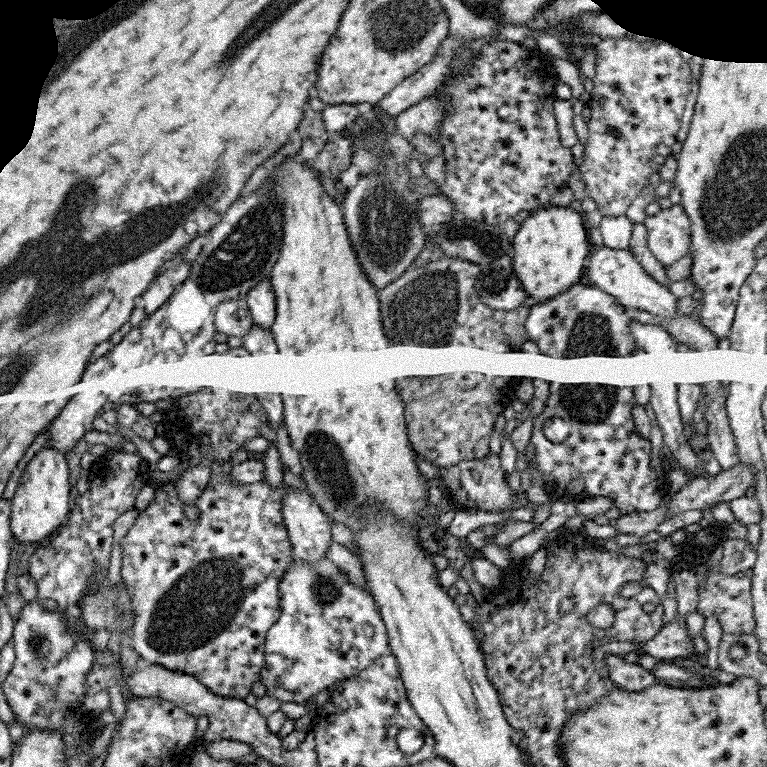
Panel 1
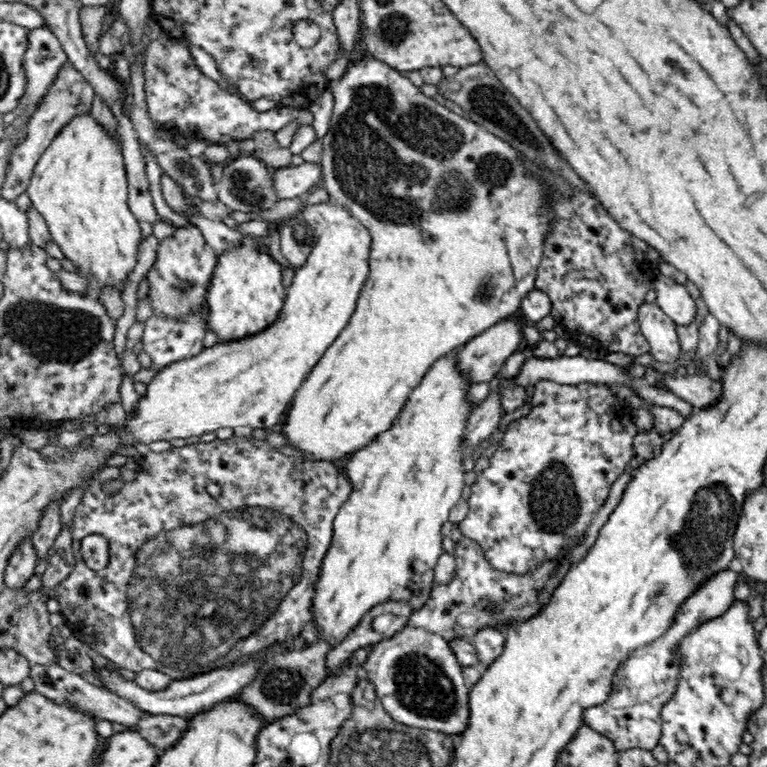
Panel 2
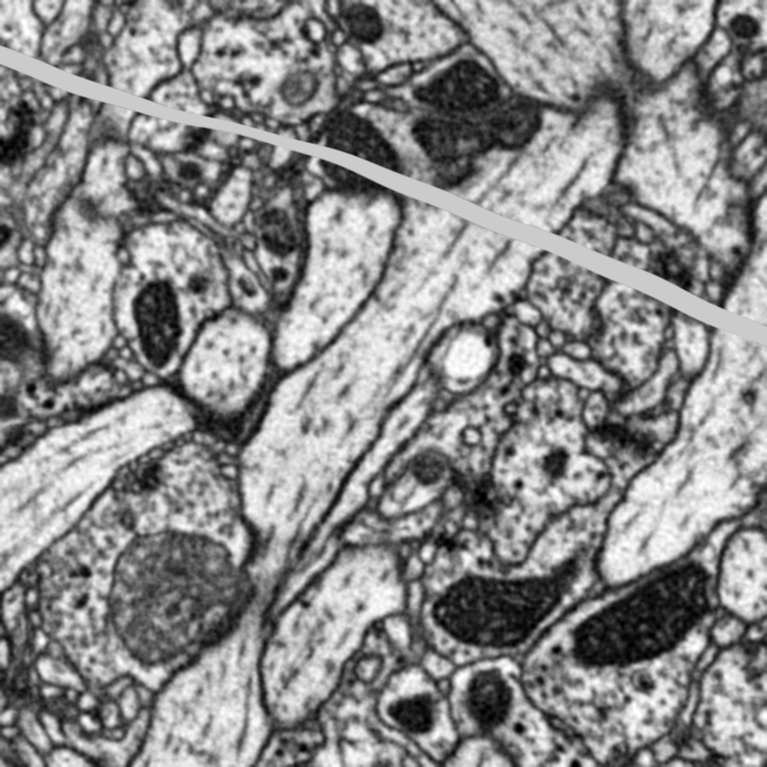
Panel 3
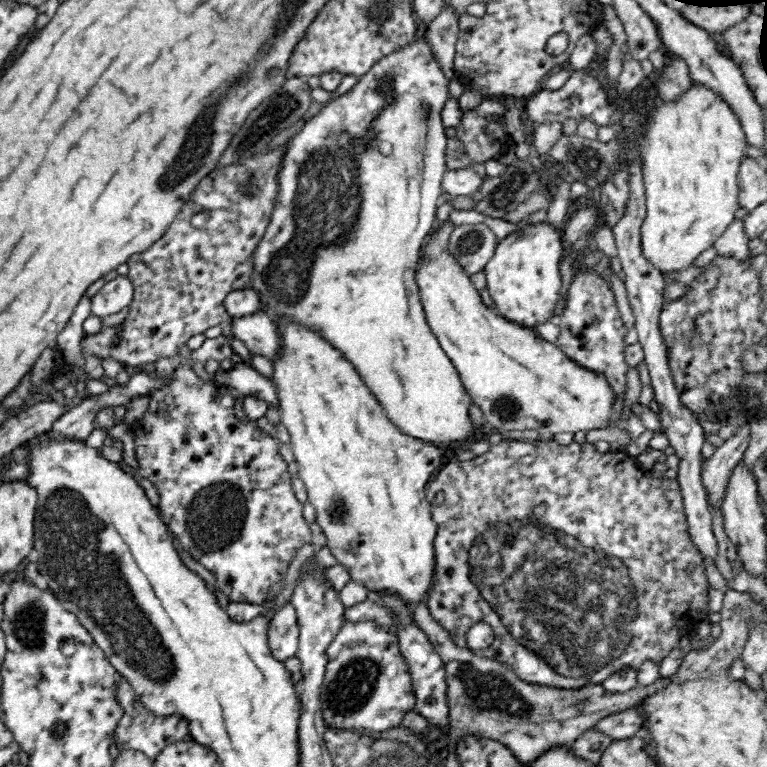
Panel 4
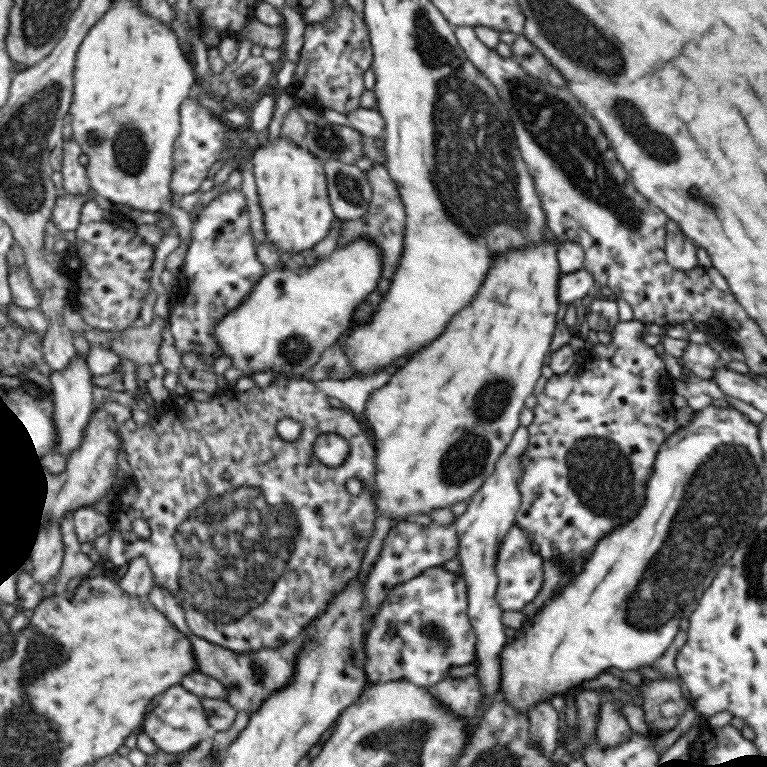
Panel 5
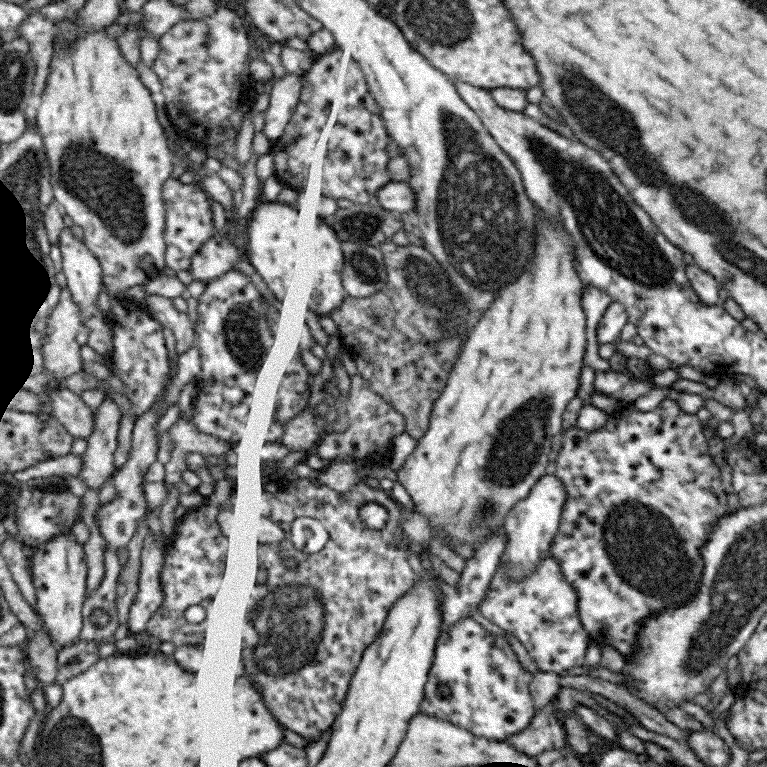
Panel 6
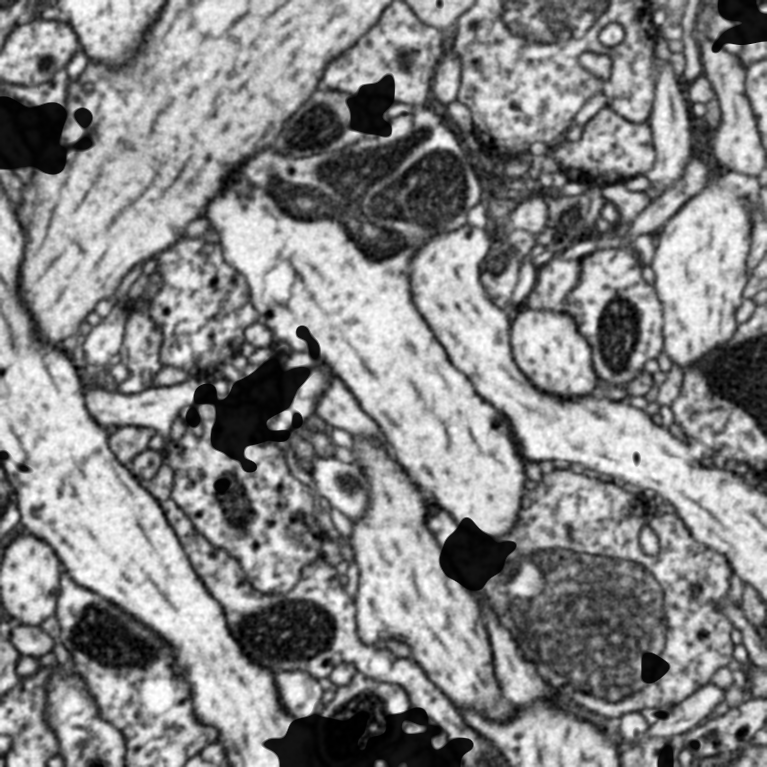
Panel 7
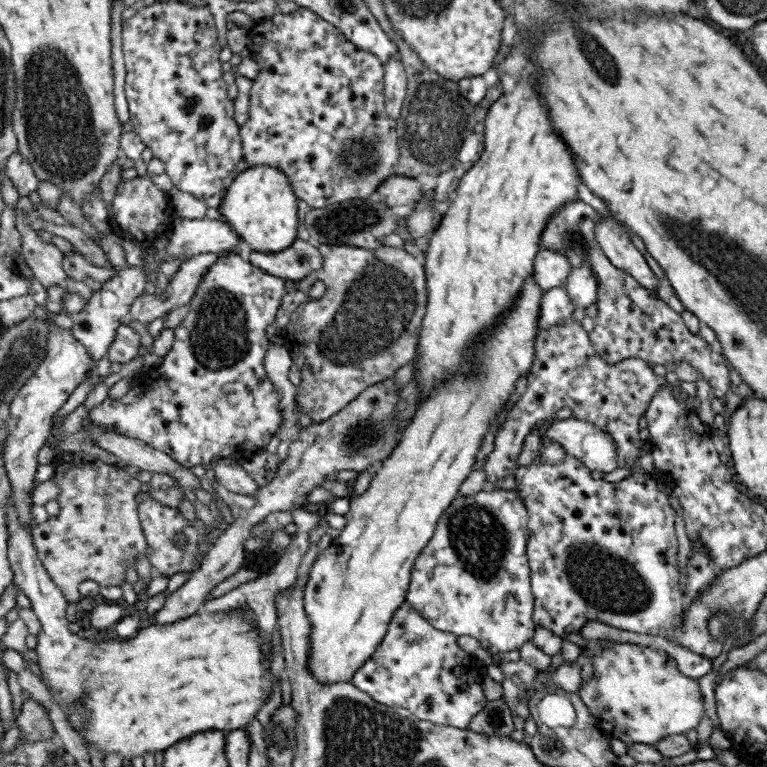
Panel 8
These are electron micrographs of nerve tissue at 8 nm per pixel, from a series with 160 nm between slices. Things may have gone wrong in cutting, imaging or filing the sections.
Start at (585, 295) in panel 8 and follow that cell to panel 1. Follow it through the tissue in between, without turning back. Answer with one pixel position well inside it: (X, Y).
(233, 317)

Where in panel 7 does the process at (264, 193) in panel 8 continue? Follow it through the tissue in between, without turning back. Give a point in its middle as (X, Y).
(550, 355)

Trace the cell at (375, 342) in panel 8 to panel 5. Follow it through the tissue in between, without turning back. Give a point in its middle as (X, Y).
(386, 226)

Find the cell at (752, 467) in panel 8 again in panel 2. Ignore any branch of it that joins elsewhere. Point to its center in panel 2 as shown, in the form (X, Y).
(763, 538)

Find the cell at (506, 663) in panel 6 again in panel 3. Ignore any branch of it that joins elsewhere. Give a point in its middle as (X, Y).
(412, 702)

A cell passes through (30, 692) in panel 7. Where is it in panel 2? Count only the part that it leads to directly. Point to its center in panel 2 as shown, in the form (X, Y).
(764, 724)

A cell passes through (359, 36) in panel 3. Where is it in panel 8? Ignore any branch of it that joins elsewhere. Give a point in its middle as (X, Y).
(443, 5)

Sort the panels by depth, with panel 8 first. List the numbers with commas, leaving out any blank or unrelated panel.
8, 1, 6, 5, 4, 2, 7, 3

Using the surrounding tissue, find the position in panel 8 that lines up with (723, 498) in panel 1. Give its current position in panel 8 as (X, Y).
(74, 433)

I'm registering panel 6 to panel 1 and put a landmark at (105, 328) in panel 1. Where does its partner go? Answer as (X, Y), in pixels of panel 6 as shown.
(756, 311)

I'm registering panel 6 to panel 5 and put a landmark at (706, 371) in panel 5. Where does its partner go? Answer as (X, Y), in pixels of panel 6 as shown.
(745, 422)

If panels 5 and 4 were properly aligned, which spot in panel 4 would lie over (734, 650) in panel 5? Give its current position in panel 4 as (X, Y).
(64, 703)

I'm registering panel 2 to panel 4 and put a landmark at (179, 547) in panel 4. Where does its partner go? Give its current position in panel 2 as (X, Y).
(595, 544)

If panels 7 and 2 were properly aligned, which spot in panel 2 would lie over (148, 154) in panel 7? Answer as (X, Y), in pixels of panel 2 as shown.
(650, 125)

